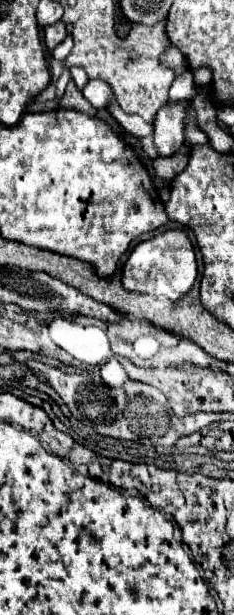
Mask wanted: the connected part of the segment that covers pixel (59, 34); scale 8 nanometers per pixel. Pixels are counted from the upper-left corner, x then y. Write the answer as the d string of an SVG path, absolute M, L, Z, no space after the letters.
M62 20L56 22L56 24L52 24L52 26L46 26L46 28L44 28L44 40L46 40L46 46L48 46L50 52L52 52L54 46L56 46L58 42L62 42L66 36L68 36L68 30L66 30L66 24L64 24Z

